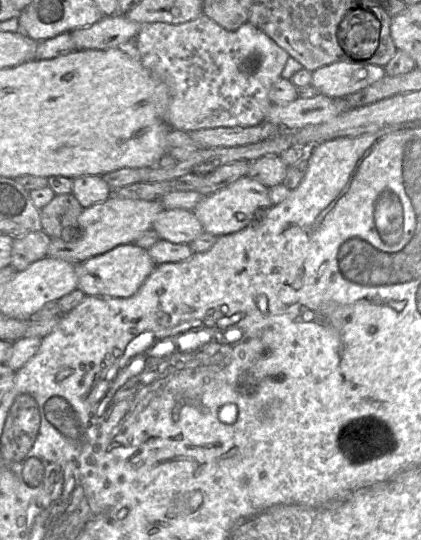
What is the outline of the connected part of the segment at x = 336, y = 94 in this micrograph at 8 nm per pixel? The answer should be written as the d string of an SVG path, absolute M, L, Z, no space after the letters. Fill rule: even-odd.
M336 62L312 72L312 86L333 99L344 98L374 84L386 75L381 66Z

